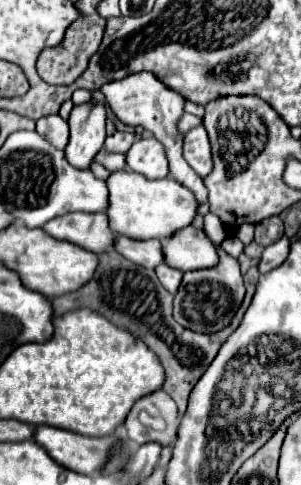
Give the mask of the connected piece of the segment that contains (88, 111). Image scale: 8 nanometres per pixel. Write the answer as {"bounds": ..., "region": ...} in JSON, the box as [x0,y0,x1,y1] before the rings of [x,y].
{"bounds":[66,102,106,168],"region":[[[84,102],[72,108],[70,142],[66,146],[66,160],[76,168],[88,168],[106,138],[106,106]]]}

